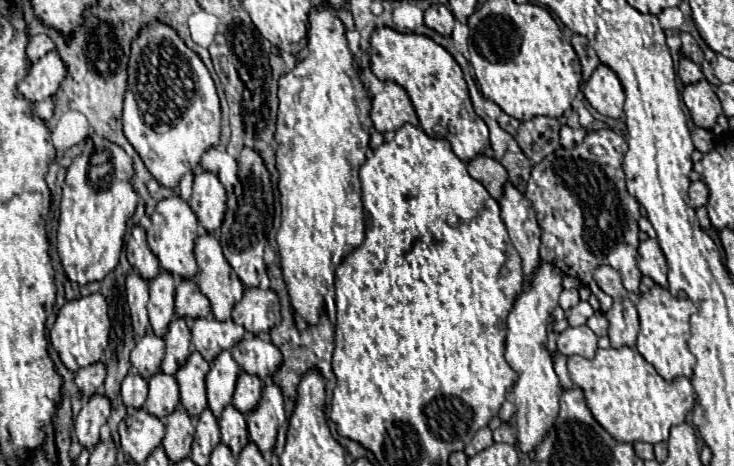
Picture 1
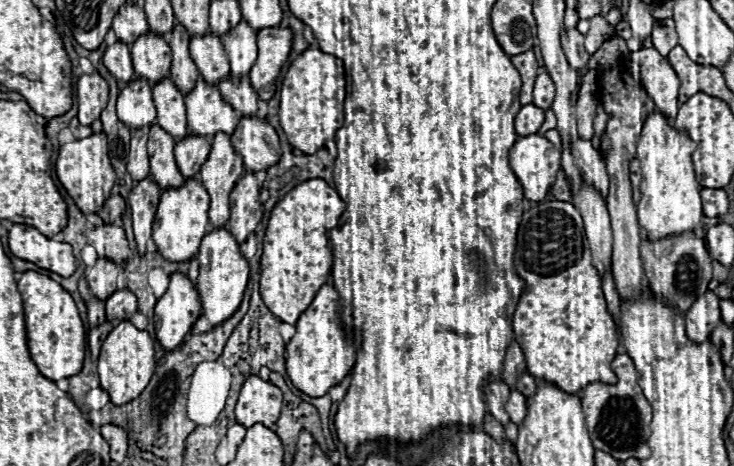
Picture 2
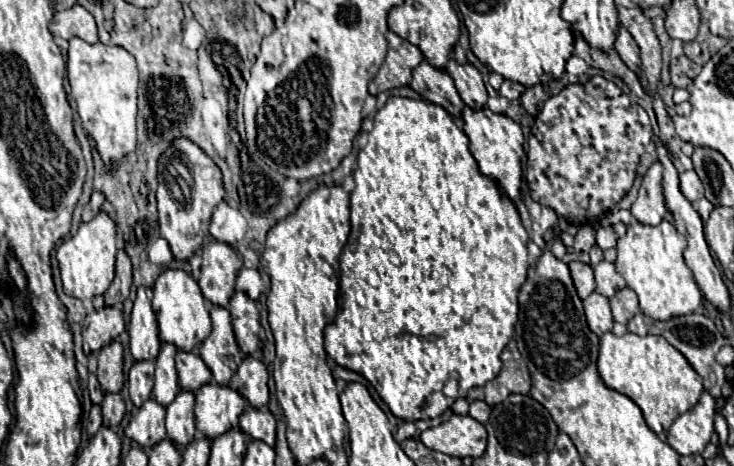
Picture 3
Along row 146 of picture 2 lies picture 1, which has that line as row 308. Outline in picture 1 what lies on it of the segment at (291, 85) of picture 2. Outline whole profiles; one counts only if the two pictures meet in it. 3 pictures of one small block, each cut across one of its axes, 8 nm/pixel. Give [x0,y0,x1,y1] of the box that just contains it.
[276,2,370,324]

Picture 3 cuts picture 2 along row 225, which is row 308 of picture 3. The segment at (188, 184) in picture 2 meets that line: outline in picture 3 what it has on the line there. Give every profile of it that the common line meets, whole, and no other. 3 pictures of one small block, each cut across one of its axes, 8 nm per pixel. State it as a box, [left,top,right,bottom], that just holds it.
[152,268,210,350]

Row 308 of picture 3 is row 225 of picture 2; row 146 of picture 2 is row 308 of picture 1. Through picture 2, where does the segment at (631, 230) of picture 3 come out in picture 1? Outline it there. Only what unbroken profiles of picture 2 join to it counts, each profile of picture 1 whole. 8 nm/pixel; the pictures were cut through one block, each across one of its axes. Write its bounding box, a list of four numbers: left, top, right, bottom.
[636,286,694,380]

